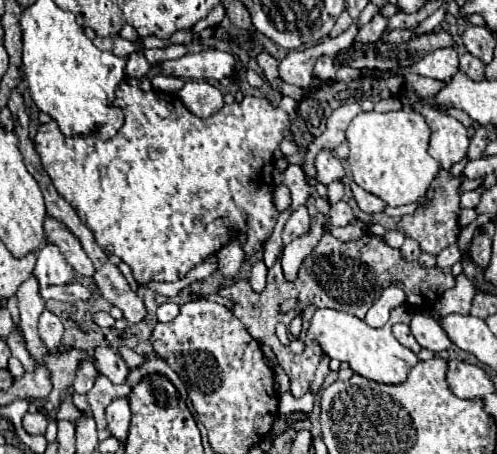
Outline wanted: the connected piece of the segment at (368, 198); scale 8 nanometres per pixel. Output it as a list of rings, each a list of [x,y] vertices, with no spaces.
[[[351,183],[351,191],[353,191],[353,197],[355,197],[361,211],[373,215],[373,213],[381,213],[385,209],[385,203],[379,197],[375,197],[373,193],[367,193],[357,183]]]

